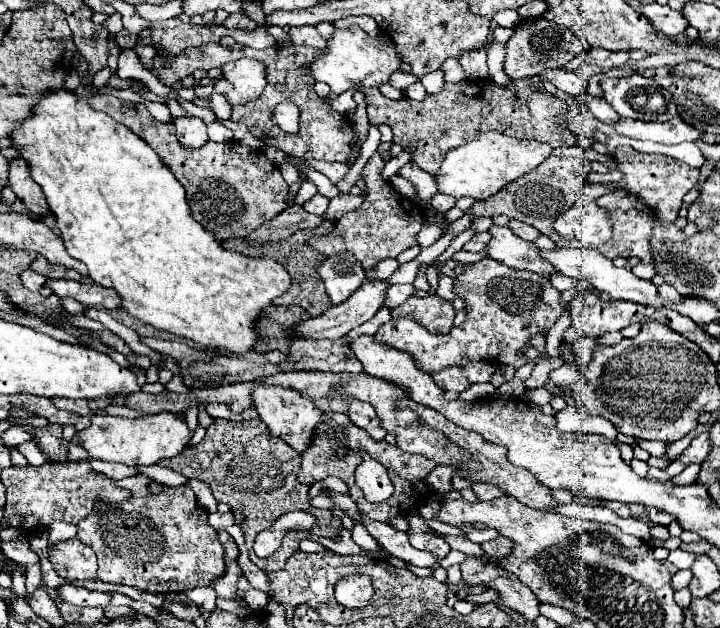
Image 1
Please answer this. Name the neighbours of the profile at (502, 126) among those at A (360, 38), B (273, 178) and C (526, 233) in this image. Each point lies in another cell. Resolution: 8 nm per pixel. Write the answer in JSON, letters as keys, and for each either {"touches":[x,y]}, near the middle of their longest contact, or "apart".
{"A":{"touches":[369,87]},"B":"apart","C":"apart"}

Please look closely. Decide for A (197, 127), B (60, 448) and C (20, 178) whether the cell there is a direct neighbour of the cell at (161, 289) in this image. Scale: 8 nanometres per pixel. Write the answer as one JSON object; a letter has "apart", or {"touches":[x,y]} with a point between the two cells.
{"A":"apart","B":"apart","C":{"touches":[36,181]}}

